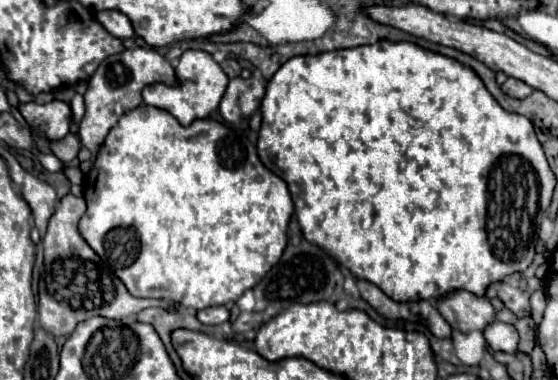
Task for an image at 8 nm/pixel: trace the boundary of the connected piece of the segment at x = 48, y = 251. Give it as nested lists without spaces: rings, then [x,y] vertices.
[[[72,193],[64,195],[56,211],[48,221],[48,231],[42,241],[44,245],[44,277],[40,289],[38,317],[40,325],[52,337],[70,335],[78,323],[90,317],[106,317],[106,319],[124,319],[132,317],[144,307],[156,305],[154,299],[138,299],[130,295],[124,283],[112,273],[112,269],[102,263],[102,259],[88,247],[88,243],[78,233],[78,221],[86,211],[86,201]]]

